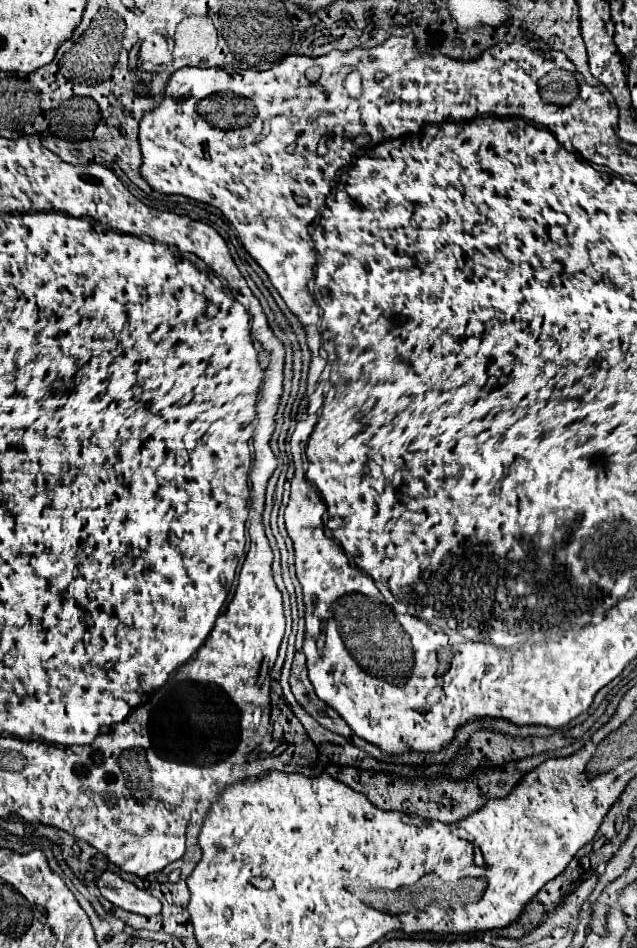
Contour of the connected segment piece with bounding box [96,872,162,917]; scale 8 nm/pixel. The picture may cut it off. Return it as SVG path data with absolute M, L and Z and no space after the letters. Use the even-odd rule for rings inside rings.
M104 872L96 880L96 886L106 900L110 900L114 906L122 910L146 917L157 915L162 910L162 904L156 897L146 890L136 888L132 882L122 880L114 872Z

